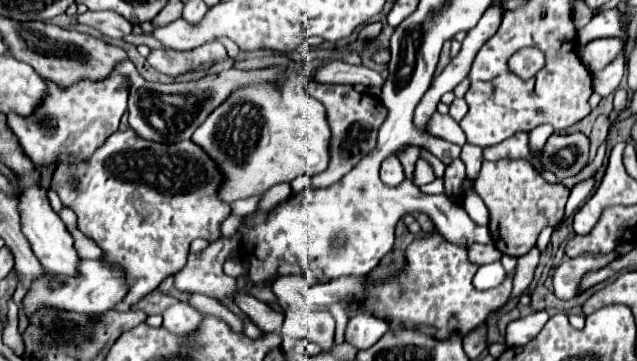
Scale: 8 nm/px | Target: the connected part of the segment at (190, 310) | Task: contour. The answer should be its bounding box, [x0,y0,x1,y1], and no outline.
[163,302,201,336]

